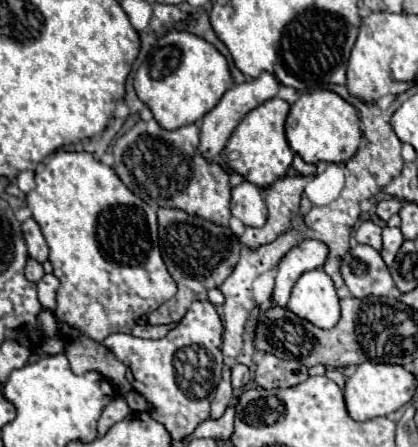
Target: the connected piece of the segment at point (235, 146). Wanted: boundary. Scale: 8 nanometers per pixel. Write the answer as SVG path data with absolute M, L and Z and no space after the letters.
M273 97L273 99L265 101L263 105L255 107L241 119L241 123L233 131L227 147L223 149L225 163L233 171L241 173L247 181L255 183L257 187L269 187L275 179L283 177L287 173L287 169L291 167L295 153L289 147L287 137L285 137L285 119L287 119L289 109L291 109L289 103L279 97Z

